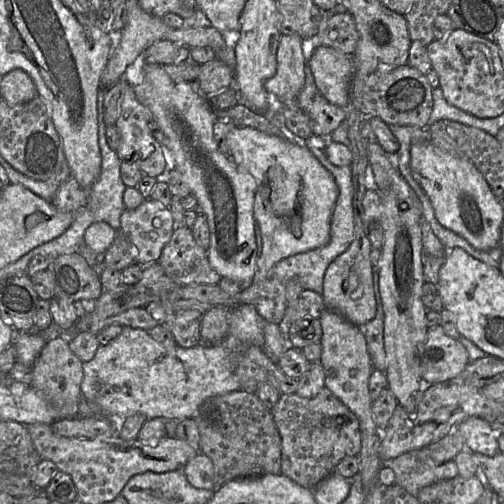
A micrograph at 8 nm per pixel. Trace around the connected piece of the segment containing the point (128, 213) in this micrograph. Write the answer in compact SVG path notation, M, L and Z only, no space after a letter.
M151 198L136 209L125 209L120 221L118 231L134 245L136 263L142 266L158 262L176 228L170 209Z

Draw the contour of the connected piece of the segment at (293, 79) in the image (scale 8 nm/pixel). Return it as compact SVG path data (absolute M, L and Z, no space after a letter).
M282 35L277 49L277 71L264 83L275 102L297 99L305 79L303 38L299 35Z

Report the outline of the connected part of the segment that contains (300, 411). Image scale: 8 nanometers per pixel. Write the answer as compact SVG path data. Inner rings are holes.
M327 387L311 399L282 394L271 413L281 437L281 474L304 488L315 490L343 458L360 453L358 419Z

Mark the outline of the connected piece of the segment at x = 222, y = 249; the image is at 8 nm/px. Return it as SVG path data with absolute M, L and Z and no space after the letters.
M140 59L138 70L143 74L143 81L133 86L136 98L149 110L165 134L170 163L181 173L197 199L199 212L207 219L210 232L207 257L211 267L221 278L229 278L242 287L250 286L258 259L254 177L219 150L214 138L217 112L199 87L193 87L186 82L176 82L163 65L157 63L147 63Z

